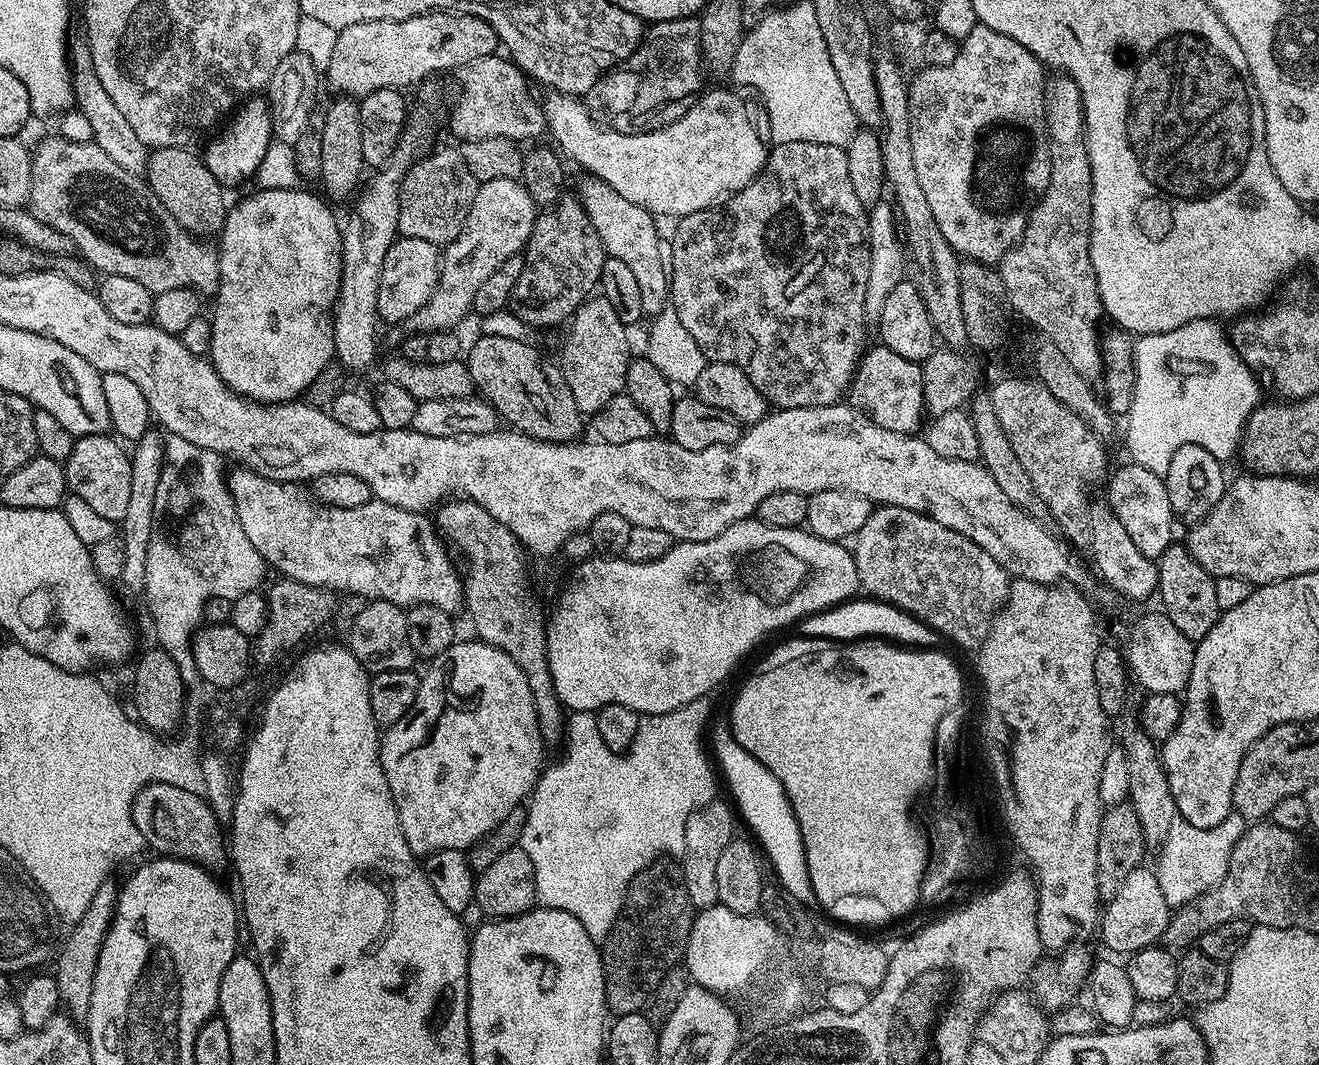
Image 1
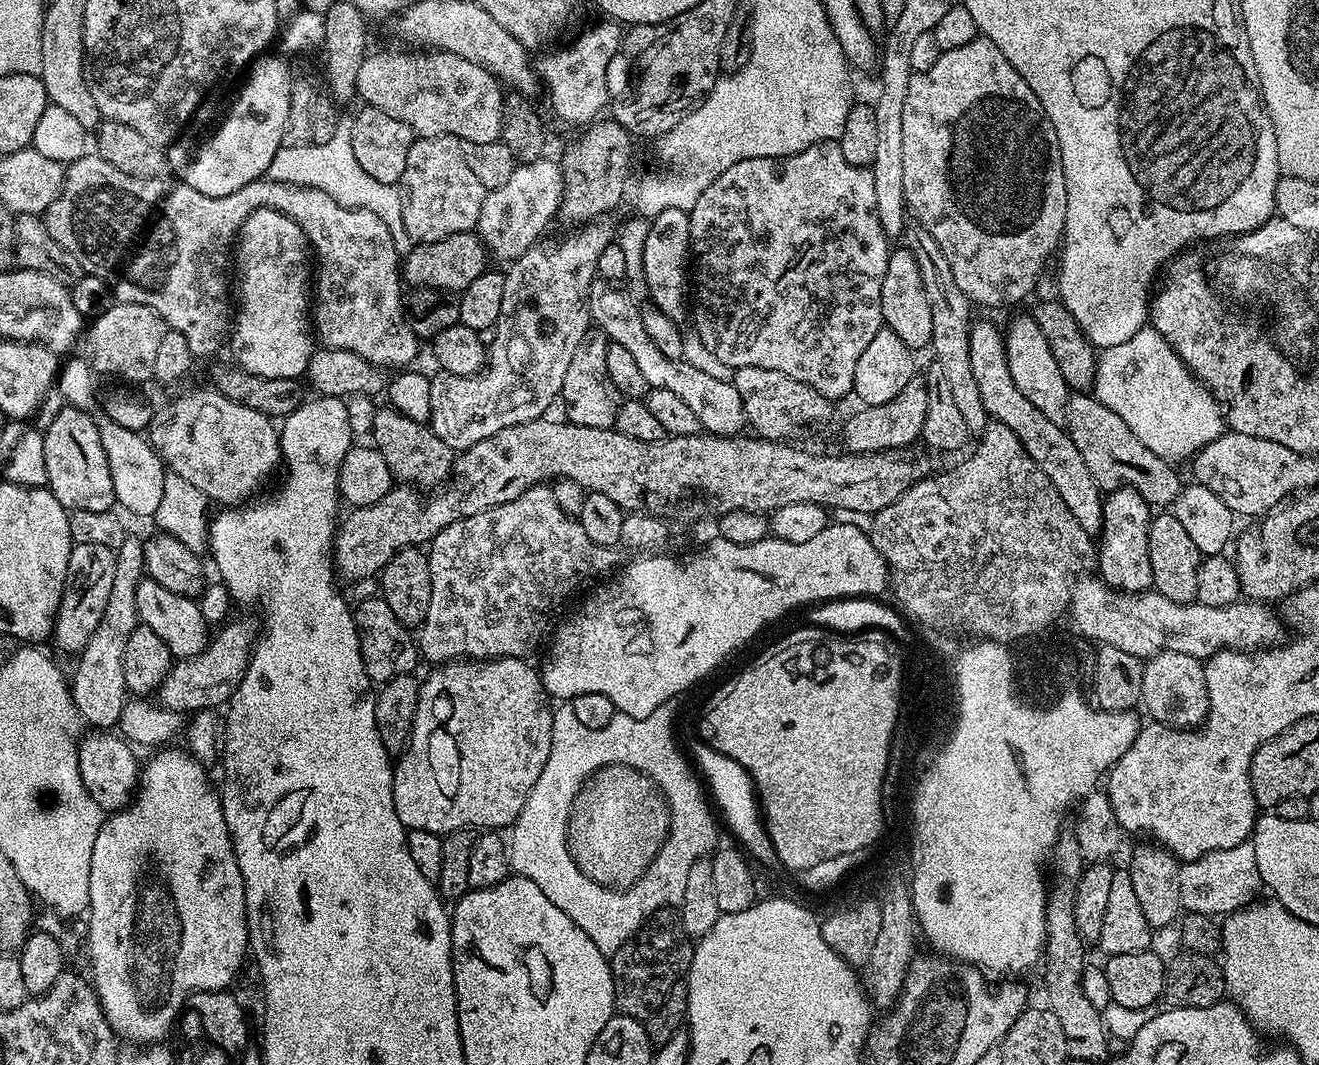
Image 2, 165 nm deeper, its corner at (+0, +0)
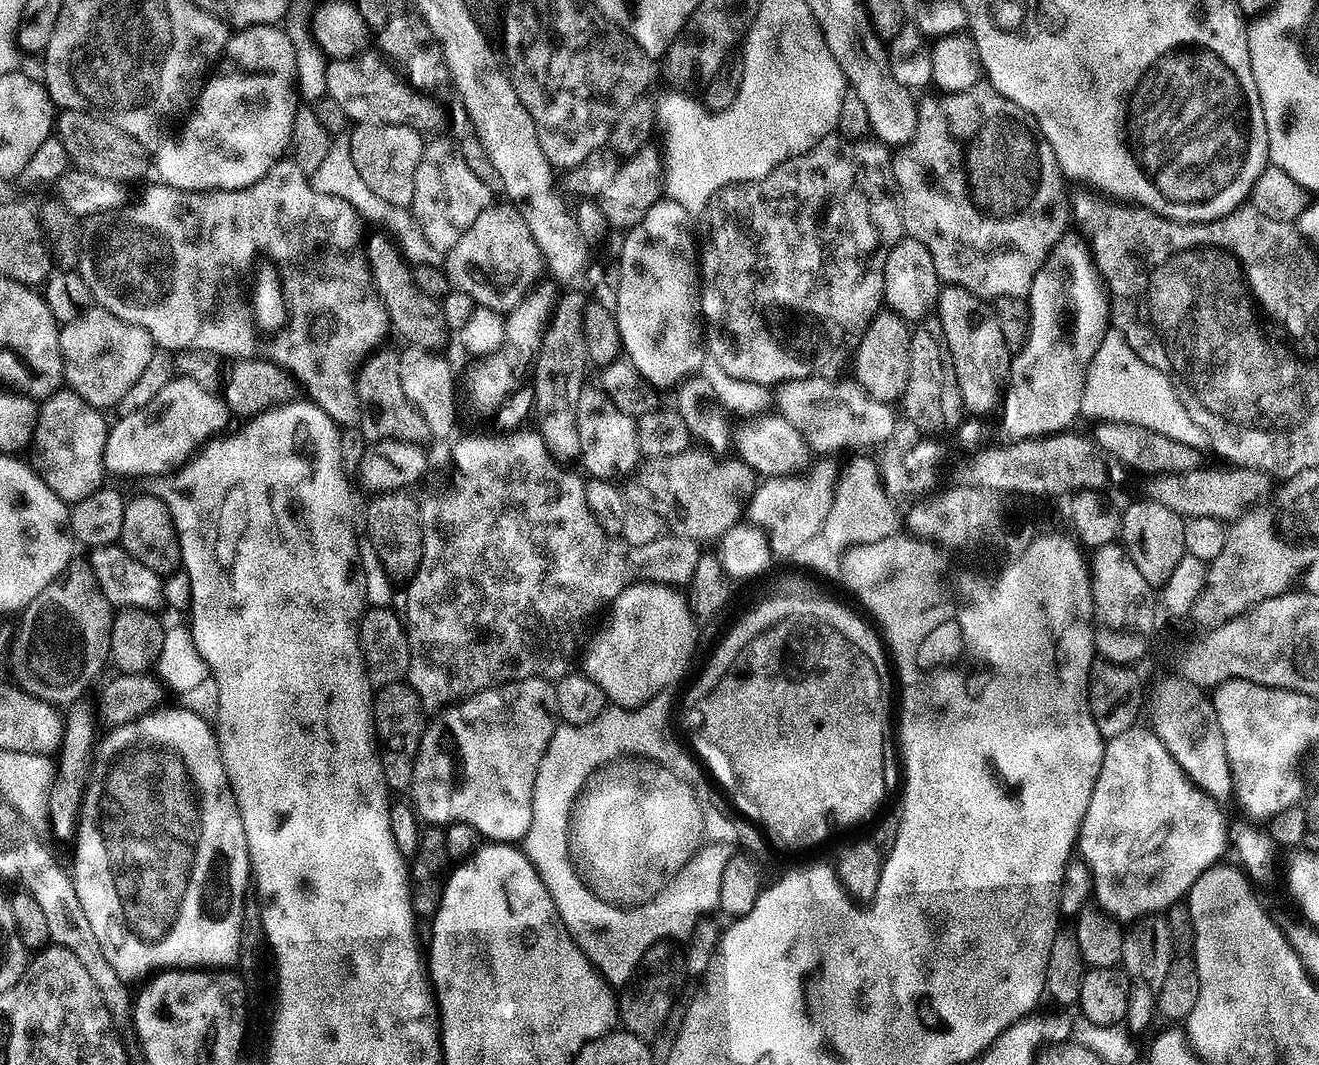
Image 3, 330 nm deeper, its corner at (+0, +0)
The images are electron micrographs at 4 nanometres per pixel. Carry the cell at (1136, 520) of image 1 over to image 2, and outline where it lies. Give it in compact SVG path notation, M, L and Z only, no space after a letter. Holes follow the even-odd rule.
M1116 488L1104 496L1104 529L1098 537L1098 576L1109 588L1133 594L1152 588L1150 526L1153 515L1142 494L1133 488Z

